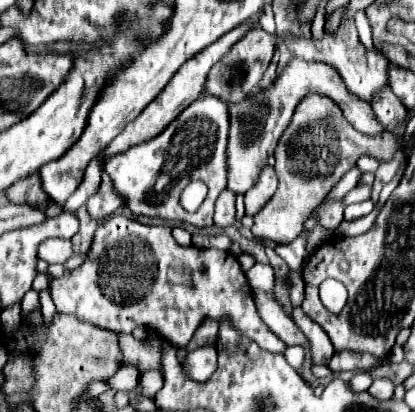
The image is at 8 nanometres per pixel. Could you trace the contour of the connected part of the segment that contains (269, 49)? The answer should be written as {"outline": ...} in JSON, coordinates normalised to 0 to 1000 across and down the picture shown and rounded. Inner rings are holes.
{"outline":[[[602,73],[598,83],[588,83],[588,92],[578,92],[578,102],[569,102],[569,112],[559,112],[559,121],[540,141],[530,141],[530,150],[520,150],[520,160],[511,160],[496,199],[496,223],[540,243],[549,257],[578,252],[622,214],[622,199],[631,194],[665,117],[665,87],[651,87],[636,73]]]}

